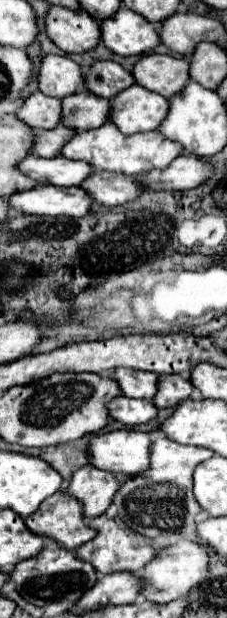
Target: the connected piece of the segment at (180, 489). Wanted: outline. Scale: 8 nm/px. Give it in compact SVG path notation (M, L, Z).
M154 435L150 445L150 467L144 473L130 477L114 495L116 519L122 527L134 529L140 535L156 537L162 533L182 533L194 525L200 507L192 493L192 473L200 461L210 459L210 449L184 447L164 435Z

